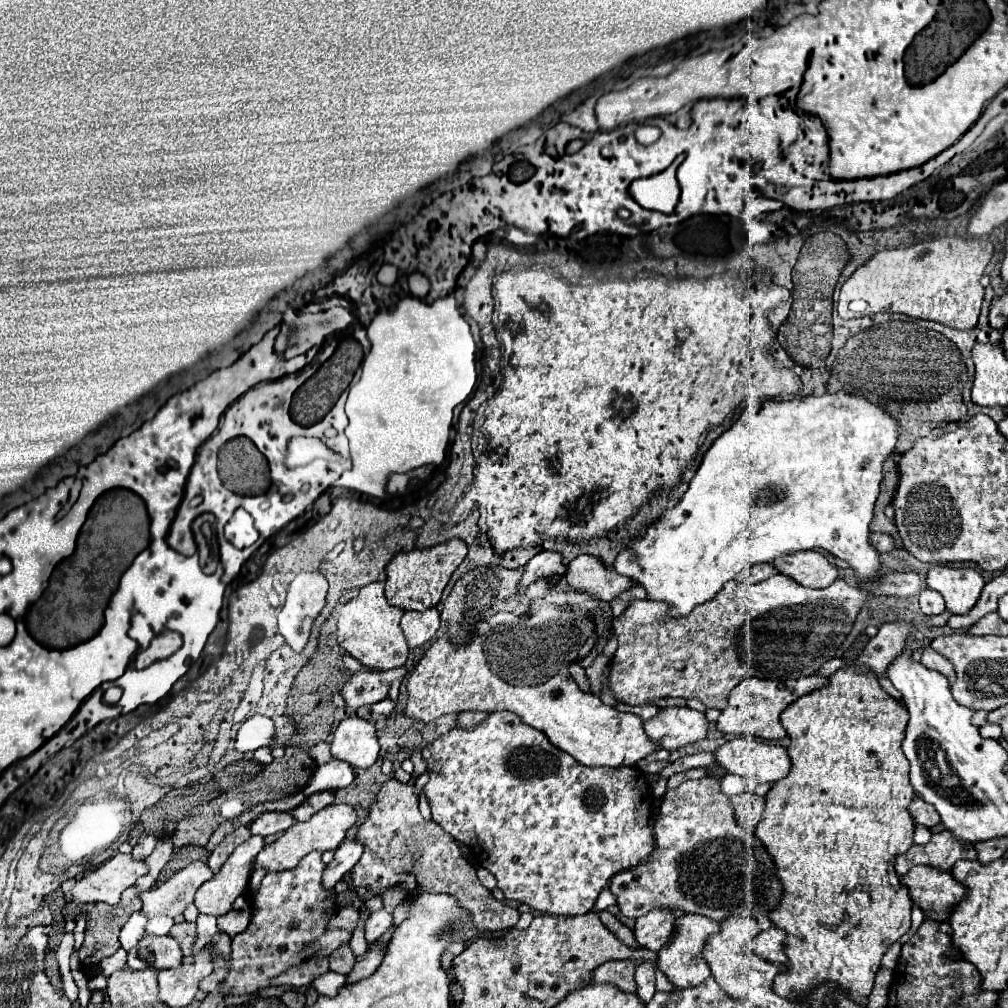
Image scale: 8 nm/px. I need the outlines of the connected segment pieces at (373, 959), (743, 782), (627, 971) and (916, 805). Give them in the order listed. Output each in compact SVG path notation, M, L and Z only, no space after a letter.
M376 942L370 944L370 946L368 946L368 952L366 952L364 956L358 956L358 958L356 958L356 964L354 964L352 972L346 976L346 978L348 978L346 984L350 986L350 984L354 984L354 982L358 982L358 980L362 980L362 978L372 976L372 974L378 970L382 958L384 958L384 950L382 950Z
M726 774L722 778L722 792L726 796L734 796L734 794L742 794L742 792L754 792L756 788L758 788L758 782L754 782L750 778L732 776L732 774Z
M612 960L604 962L594 970L592 982L606 982L614 984L624 992L636 992L636 982L634 982L634 960Z
M916 796L916 800L910 804L910 814L912 814L912 818L914 818L916 824L928 826L928 828L940 824L940 816L938 816L936 808L934 808L932 804L924 802L924 800L918 798L918 796Z

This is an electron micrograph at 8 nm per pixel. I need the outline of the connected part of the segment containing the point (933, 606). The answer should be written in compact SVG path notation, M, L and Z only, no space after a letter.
M924 588L920 592L920 610L928 616L936 616L936 614L942 614L946 608L944 608L944 600L938 592L934 592L930 588Z

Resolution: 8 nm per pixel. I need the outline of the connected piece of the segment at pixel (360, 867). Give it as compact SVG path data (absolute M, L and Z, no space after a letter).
M394 778L388 780L378 792L376 802L370 808L368 822L360 826L356 840L364 844L364 854L350 872L354 886L372 888L380 894L394 884L404 886L410 896L420 892L452 894L458 898L458 902L462 902L462 908L472 912L474 926L480 928L482 934L516 926L520 912L496 900L492 892L478 882L476 870L460 854L456 840L452 840L452 836L436 822L422 818L412 784L402 784Z

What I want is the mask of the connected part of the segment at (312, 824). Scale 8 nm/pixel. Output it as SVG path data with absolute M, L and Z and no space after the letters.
M330 804L324 810L316 812L306 822L294 822L274 844L266 844L262 852L256 856L254 866L262 866L266 870L290 870L298 864L300 858L310 854L312 850L336 850L338 844L344 840L346 832L356 822L356 810L350 804Z

